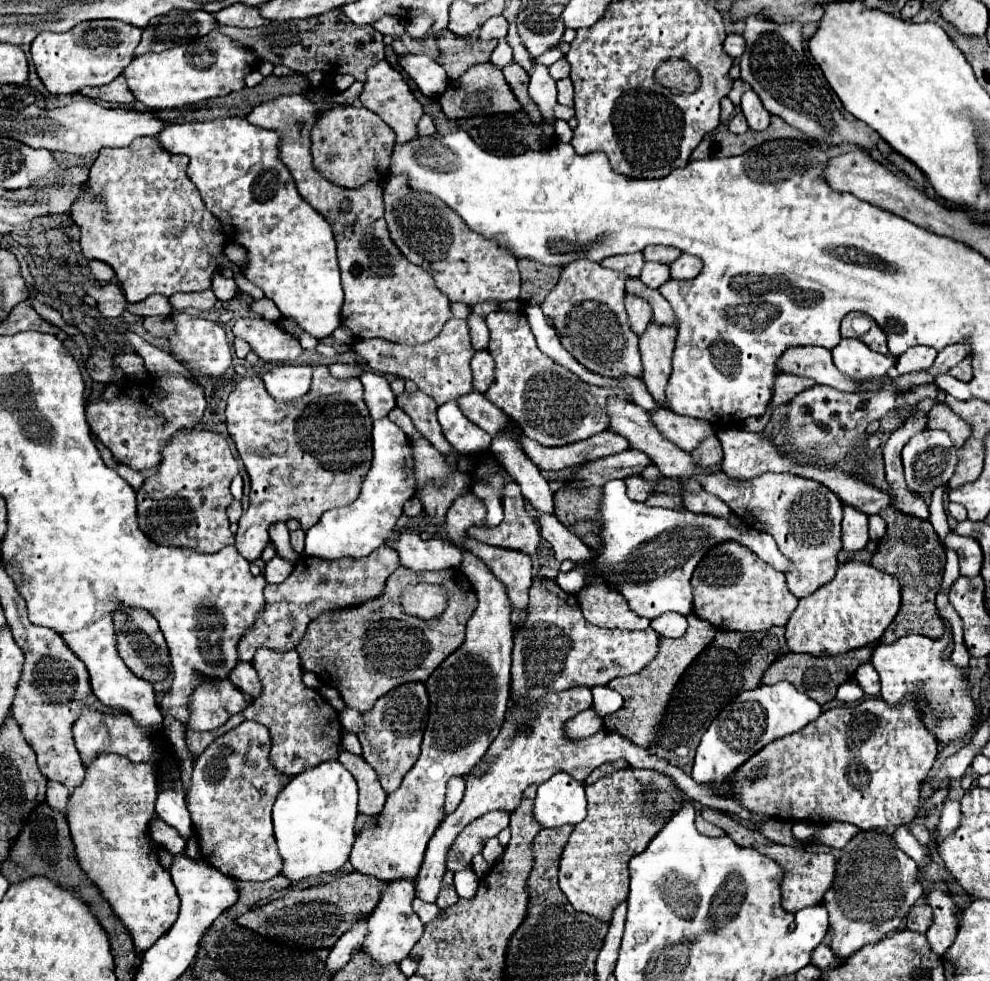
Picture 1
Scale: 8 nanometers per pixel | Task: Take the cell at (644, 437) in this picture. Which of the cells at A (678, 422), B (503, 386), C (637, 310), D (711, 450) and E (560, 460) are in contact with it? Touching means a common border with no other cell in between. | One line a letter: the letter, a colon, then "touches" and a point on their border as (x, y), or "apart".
A: touches (666, 438)
B: touches (606, 407)
C: apart
D: touches (694, 462)
E: touches (620, 436)

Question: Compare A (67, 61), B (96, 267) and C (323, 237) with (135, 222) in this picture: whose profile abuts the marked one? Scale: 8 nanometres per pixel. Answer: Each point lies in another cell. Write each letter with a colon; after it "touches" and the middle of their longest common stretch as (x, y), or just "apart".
A: apart
B: touches (106, 264)
C: touches (202, 198)

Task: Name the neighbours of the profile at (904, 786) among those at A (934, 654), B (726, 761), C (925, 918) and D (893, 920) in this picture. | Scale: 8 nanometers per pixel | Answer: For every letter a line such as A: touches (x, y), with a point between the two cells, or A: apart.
A: touches (917, 713)
B: touches (764, 746)
C: apart
D: touches (871, 829)

